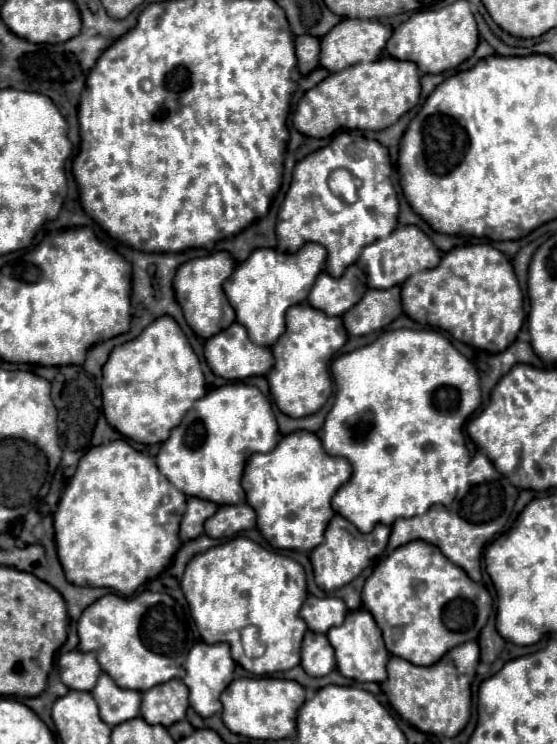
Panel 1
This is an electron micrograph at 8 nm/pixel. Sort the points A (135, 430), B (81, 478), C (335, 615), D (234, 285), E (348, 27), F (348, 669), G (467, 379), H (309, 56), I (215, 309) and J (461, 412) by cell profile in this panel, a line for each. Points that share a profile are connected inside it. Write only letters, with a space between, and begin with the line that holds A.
A
B
C
D
E
F
G J
H
I

